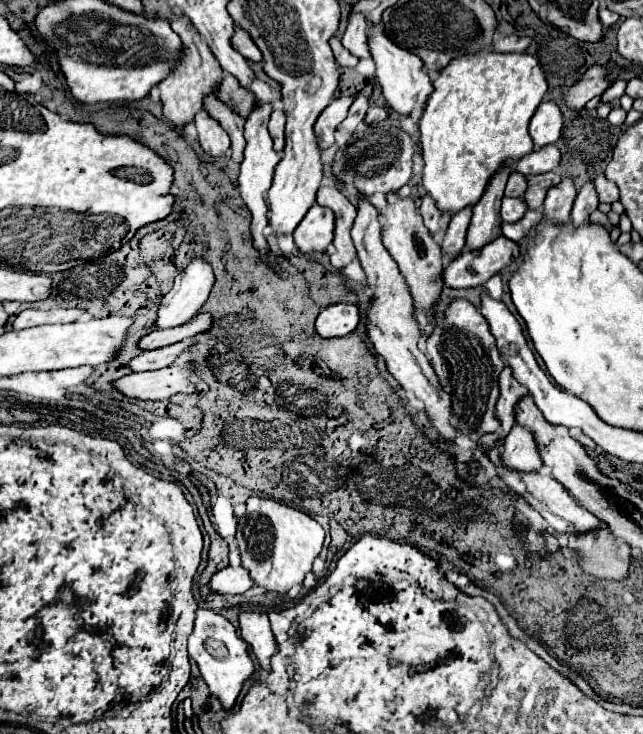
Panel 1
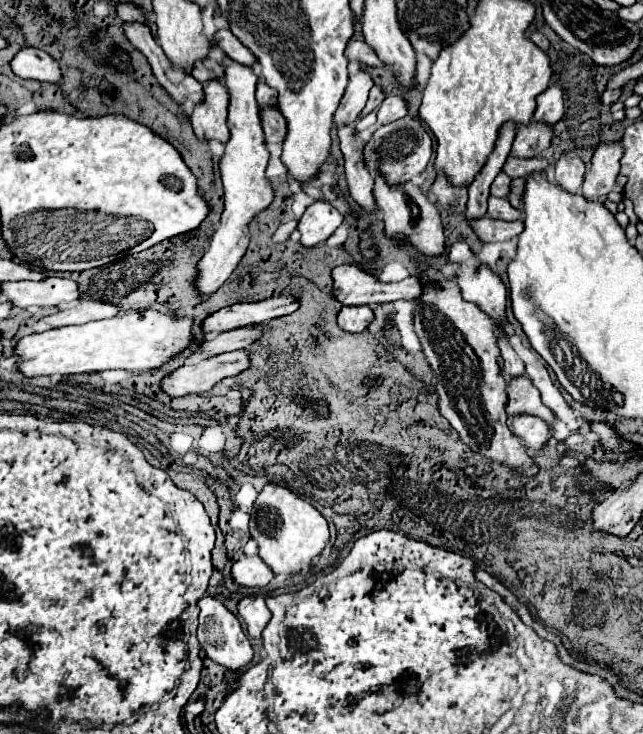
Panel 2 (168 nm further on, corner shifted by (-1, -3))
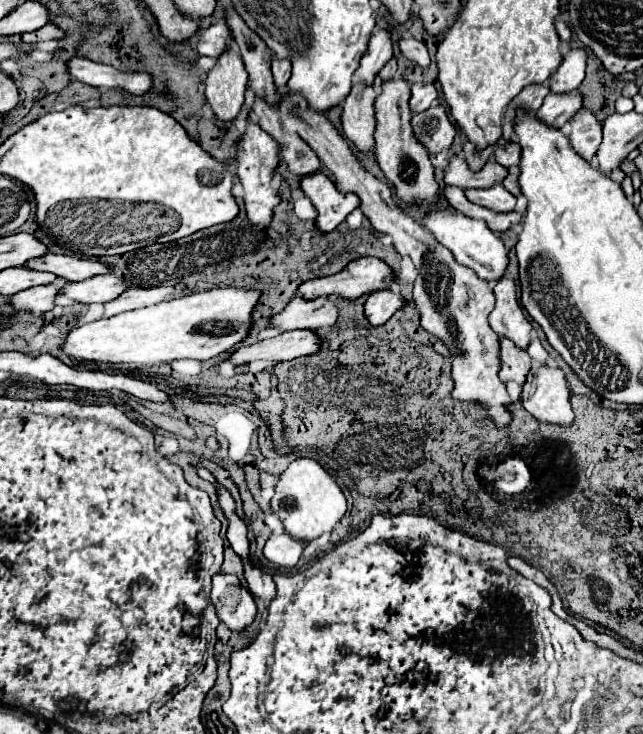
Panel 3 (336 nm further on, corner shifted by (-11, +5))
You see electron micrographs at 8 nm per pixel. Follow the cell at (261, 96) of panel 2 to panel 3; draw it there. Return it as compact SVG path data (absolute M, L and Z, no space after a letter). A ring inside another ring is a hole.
M273 58L273 78L275 78L275 86L283 88L287 86L289 78L291 78L291 60L287 58Z

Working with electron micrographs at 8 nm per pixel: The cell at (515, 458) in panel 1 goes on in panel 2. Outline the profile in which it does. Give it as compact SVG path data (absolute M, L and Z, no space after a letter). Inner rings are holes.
M509 416L507 426L533 450L543 450L551 438L549 426L533 416Z

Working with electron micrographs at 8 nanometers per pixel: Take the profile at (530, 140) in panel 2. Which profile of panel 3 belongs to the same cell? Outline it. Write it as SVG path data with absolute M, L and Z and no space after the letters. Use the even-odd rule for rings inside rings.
M579 90L573 92L565 92L565 94L549 94L543 102L543 106L539 108L537 116L555 128L561 128L575 110L579 110L583 106L583 94Z

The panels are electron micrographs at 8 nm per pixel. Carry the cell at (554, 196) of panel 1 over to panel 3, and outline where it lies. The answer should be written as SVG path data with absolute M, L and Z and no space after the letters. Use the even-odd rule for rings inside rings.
M581 108L571 116L569 124L571 124L569 140L573 150L583 158L589 158L591 162L601 144L601 122L587 108Z

